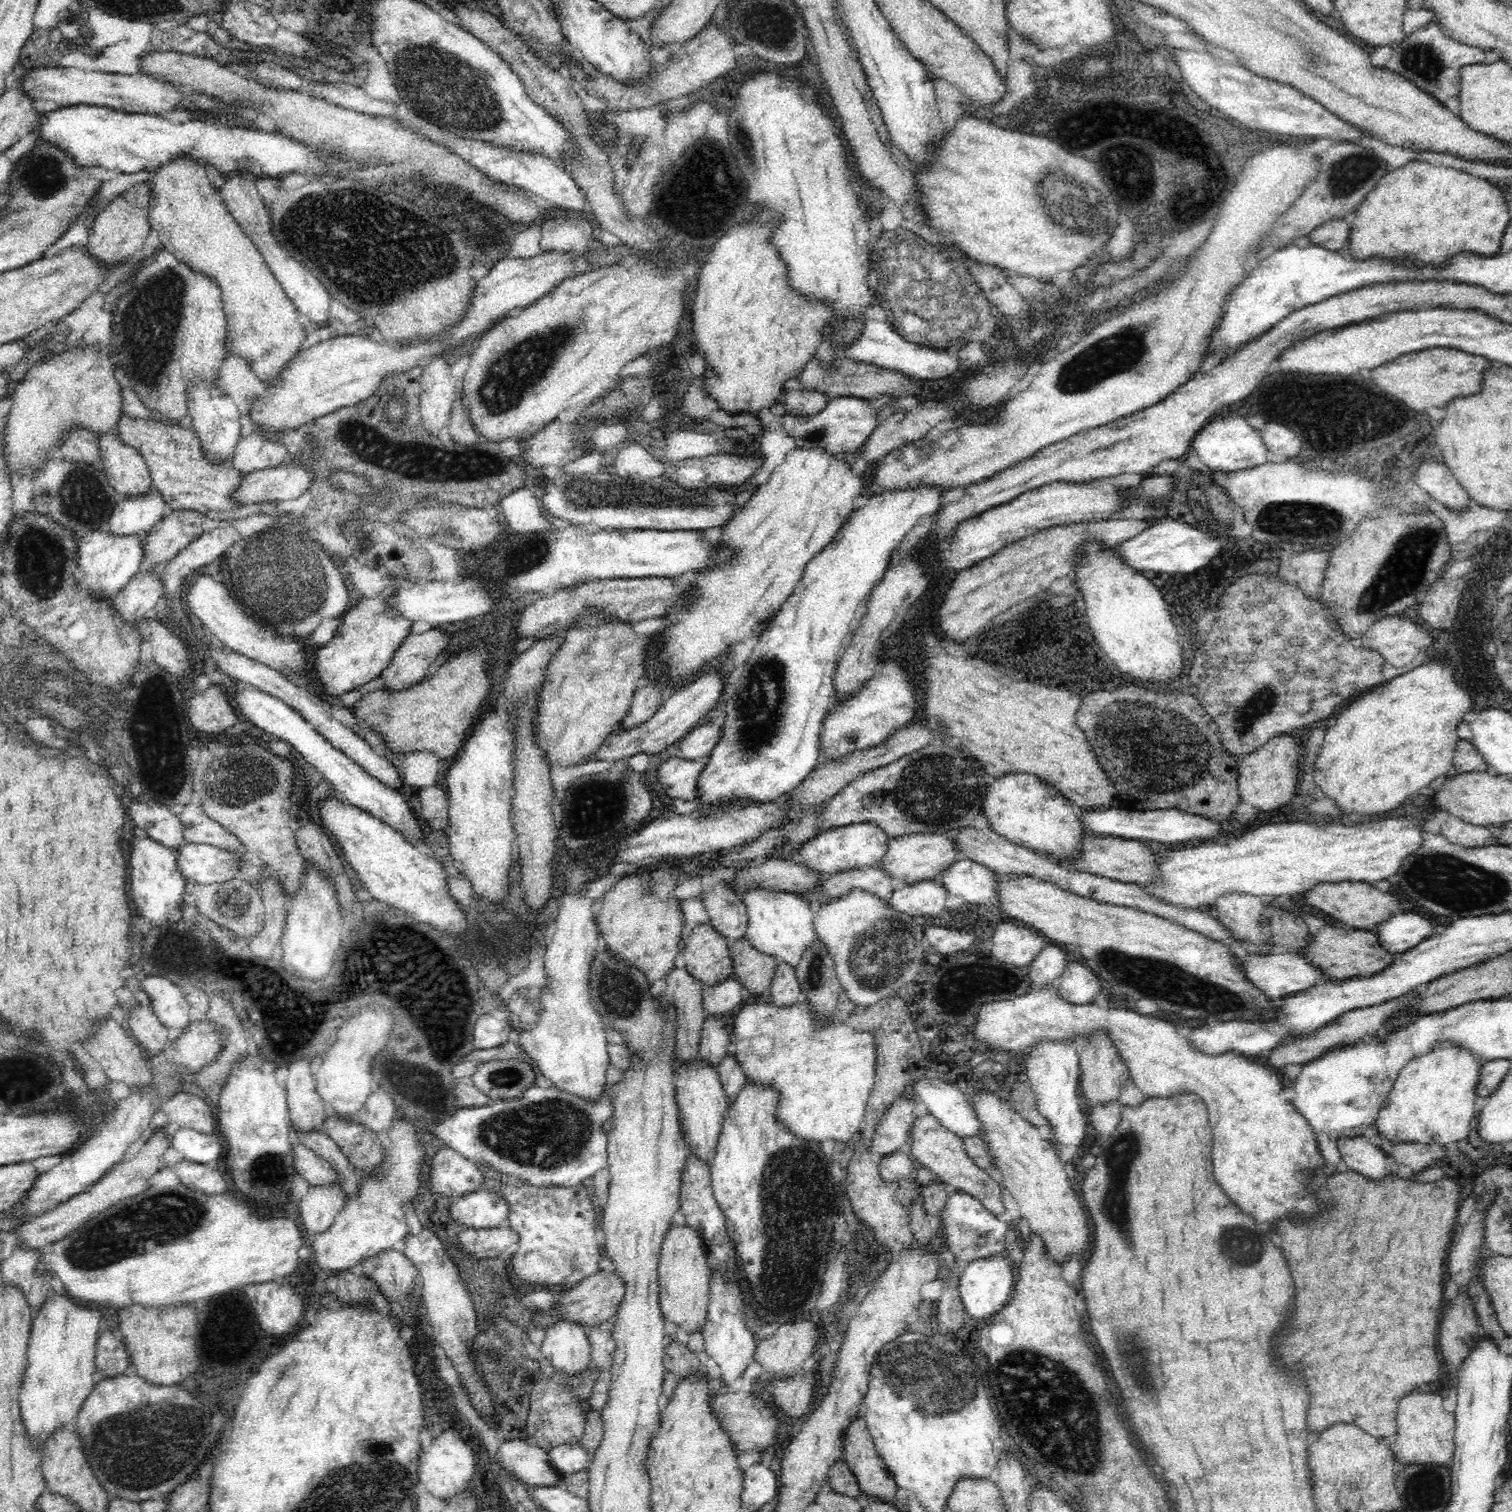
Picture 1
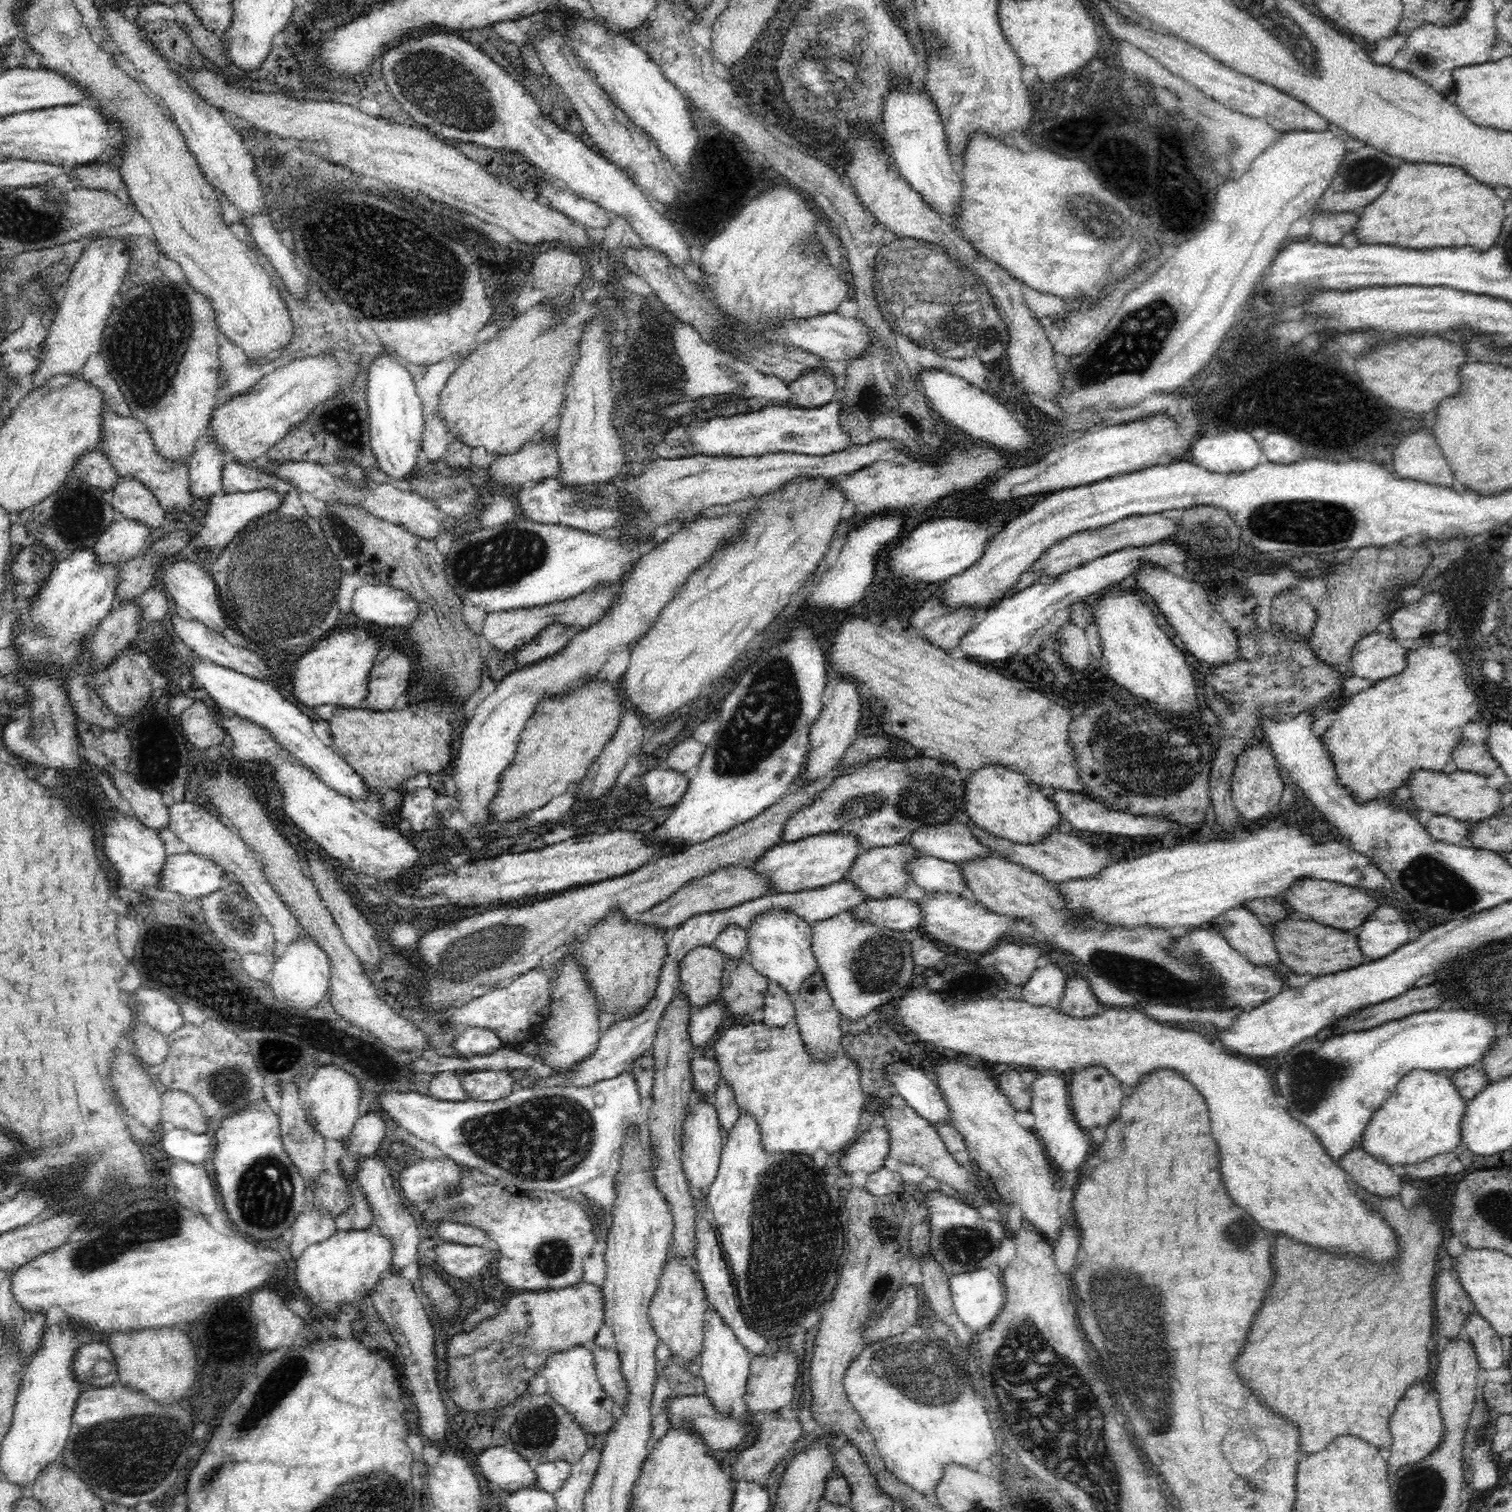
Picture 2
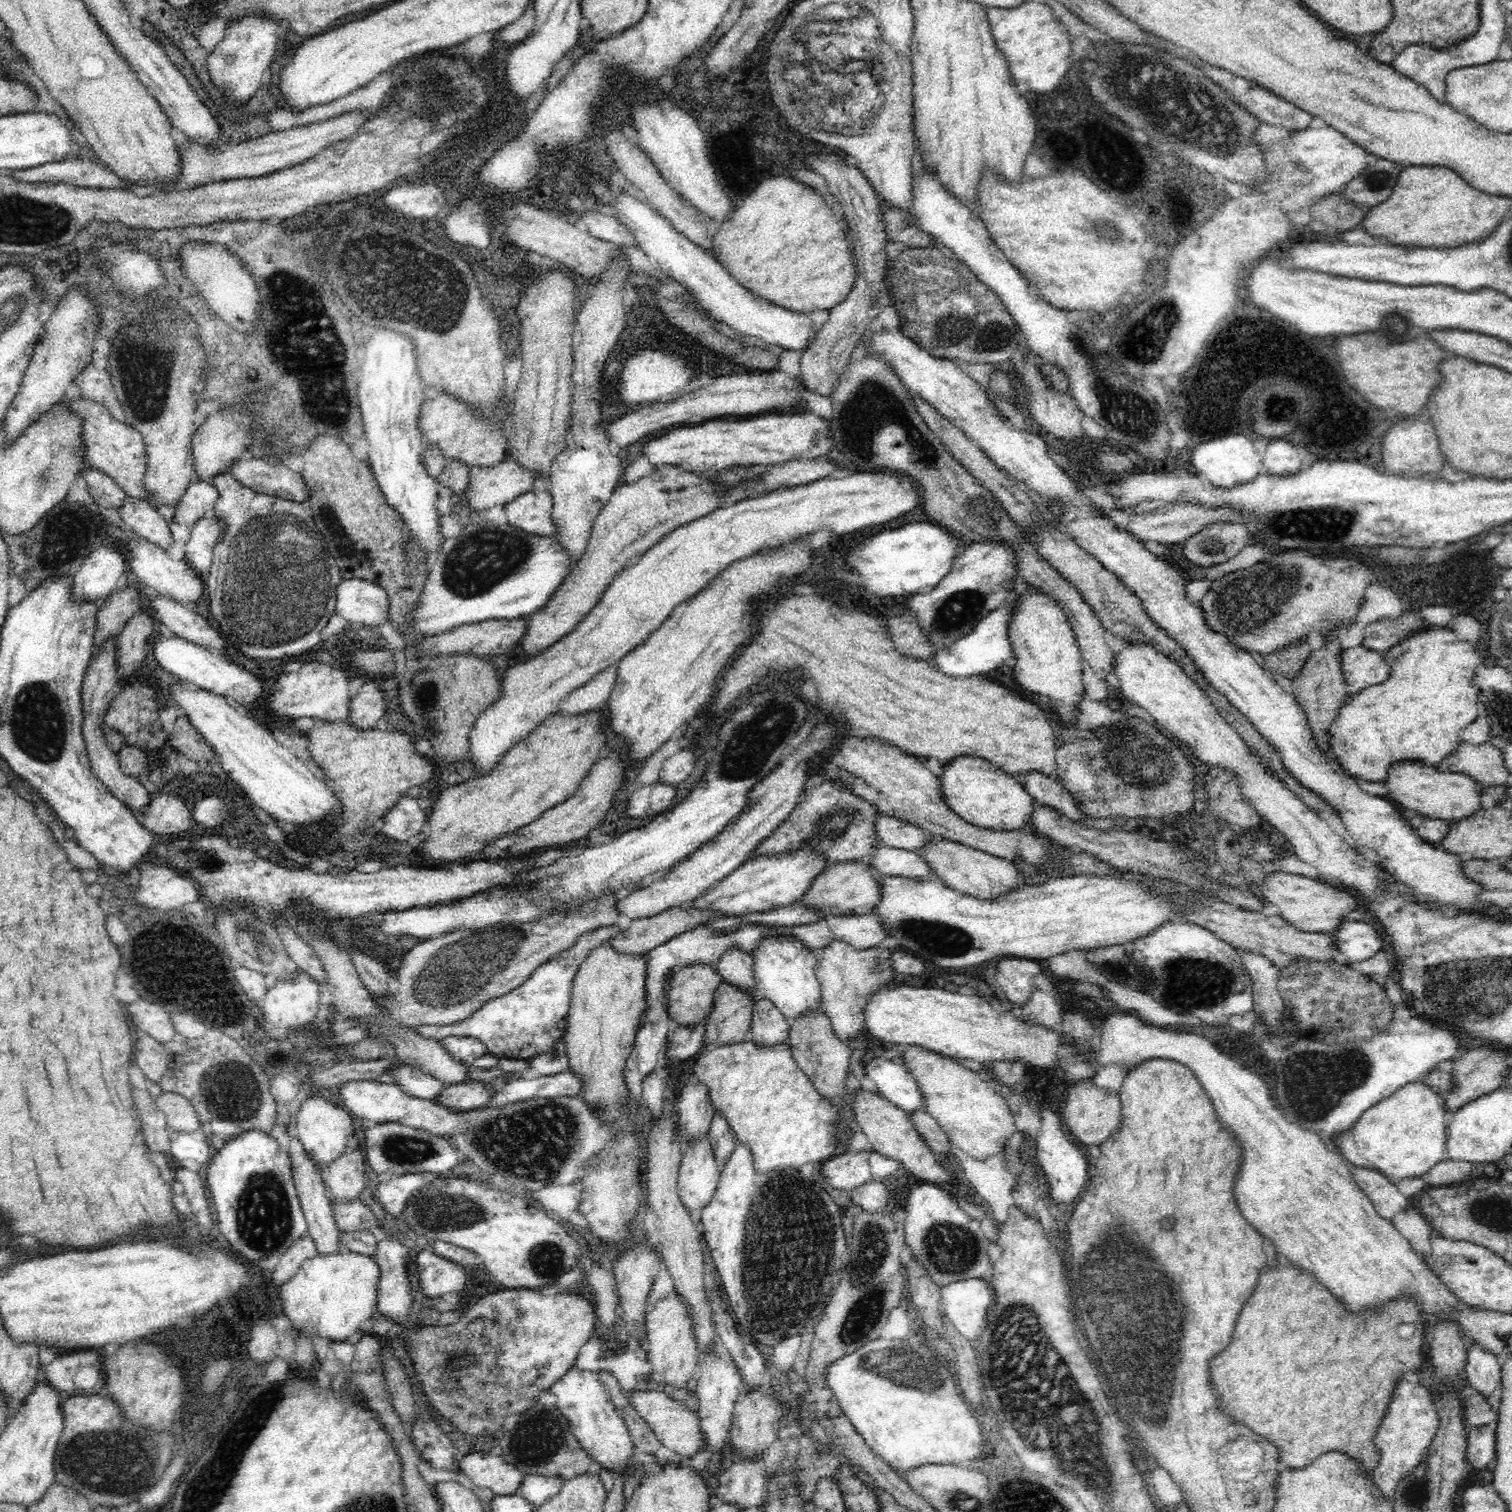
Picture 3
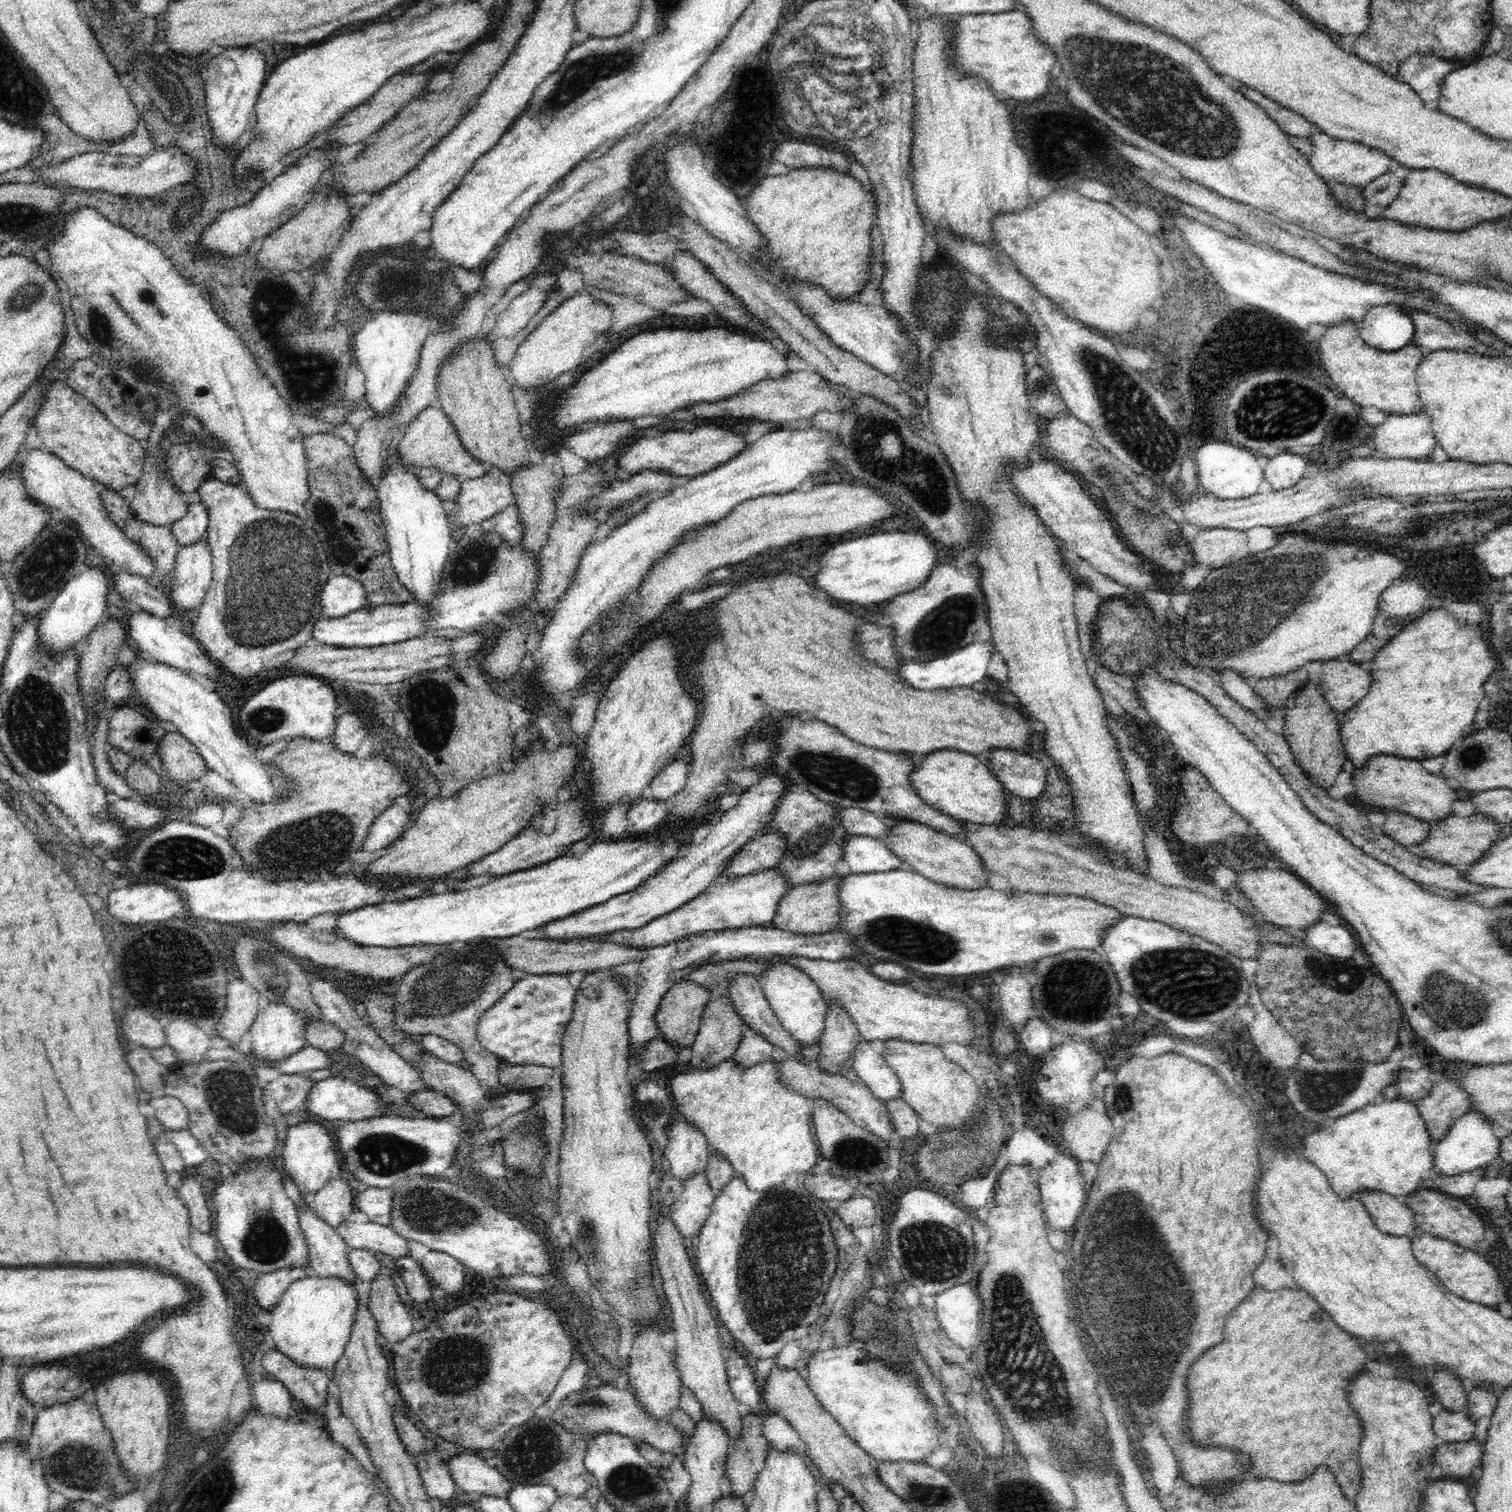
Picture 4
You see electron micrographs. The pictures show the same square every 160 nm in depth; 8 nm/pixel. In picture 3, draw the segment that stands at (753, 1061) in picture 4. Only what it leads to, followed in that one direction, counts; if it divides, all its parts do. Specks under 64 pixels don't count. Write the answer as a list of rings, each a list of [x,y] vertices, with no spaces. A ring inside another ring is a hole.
[[[758,999],[752,1008],[750,1039],[759,1046],[774,1046],[789,1038],[790,1025],[771,1000]]]

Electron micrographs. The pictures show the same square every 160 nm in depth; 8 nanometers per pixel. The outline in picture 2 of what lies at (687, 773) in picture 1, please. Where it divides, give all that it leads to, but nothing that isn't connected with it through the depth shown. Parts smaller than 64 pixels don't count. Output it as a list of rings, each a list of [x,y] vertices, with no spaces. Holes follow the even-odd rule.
[[[668,769],[649,770],[643,774],[646,798],[654,808],[675,807],[689,788],[684,772]]]

